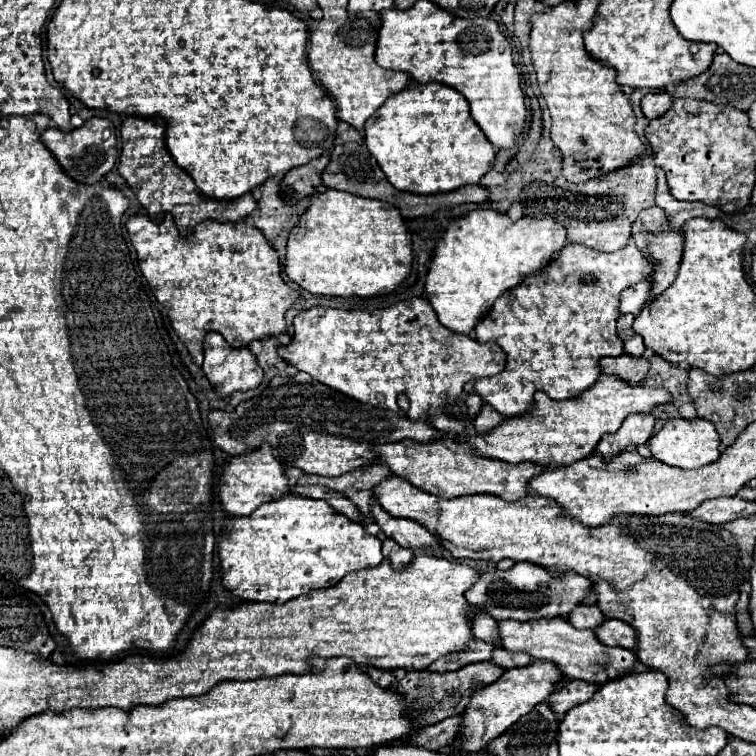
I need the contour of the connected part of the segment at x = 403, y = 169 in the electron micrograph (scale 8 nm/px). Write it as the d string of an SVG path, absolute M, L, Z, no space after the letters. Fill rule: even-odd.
M438 82L417 84L389 96L365 124L365 144L389 182L413 194L439 194L477 184L493 168L497 154L473 122L465 98Z

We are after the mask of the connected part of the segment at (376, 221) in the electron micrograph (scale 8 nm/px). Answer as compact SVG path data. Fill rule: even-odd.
M327 190L311 200L309 210L299 218L297 226L289 234L285 272L303 290L317 296L361 296L371 298L393 292L411 272L411 236L401 218L401 212L381 200L363 198L357 194Z

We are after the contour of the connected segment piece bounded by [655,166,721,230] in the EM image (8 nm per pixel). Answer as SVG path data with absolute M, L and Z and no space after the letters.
M657 166L657 198L655 204L663 208L669 216L671 228L679 230L687 220L695 216L705 216L705 218L721 218L721 208L717 206L705 206L703 202L681 202L671 196L667 182L665 182L665 172Z

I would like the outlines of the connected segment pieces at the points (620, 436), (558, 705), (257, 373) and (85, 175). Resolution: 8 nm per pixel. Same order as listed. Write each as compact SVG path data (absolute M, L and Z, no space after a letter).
M635 414L625 418L617 432L605 434L605 438L595 448L595 454L599 454L605 462L611 462L617 454L647 444L653 434L653 424L653 414Z
M571 680L569 686L565 686L565 690L549 696L549 706L553 710L571 710L587 702L597 688L599 688L597 684L591 684L585 680Z
M209 332L203 350L203 372L219 396L247 392L261 384L263 370L249 348L233 348L221 334Z
M89 118L81 128L75 128L71 132L63 132L55 126L47 128L41 134L43 144L53 152L53 156L59 160L63 170L81 184L95 184L99 182L115 164L117 160L117 136L115 126L107 118Z

